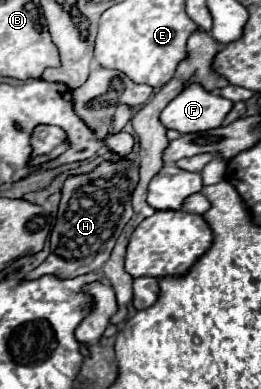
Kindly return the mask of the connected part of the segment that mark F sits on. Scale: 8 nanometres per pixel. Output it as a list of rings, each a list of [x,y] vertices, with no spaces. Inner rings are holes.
[[[190,84],[162,110],[160,120],[180,134],[206,132],[208,128],[220,128],[232,106],[234,102],[204,90],[202,84]]]

